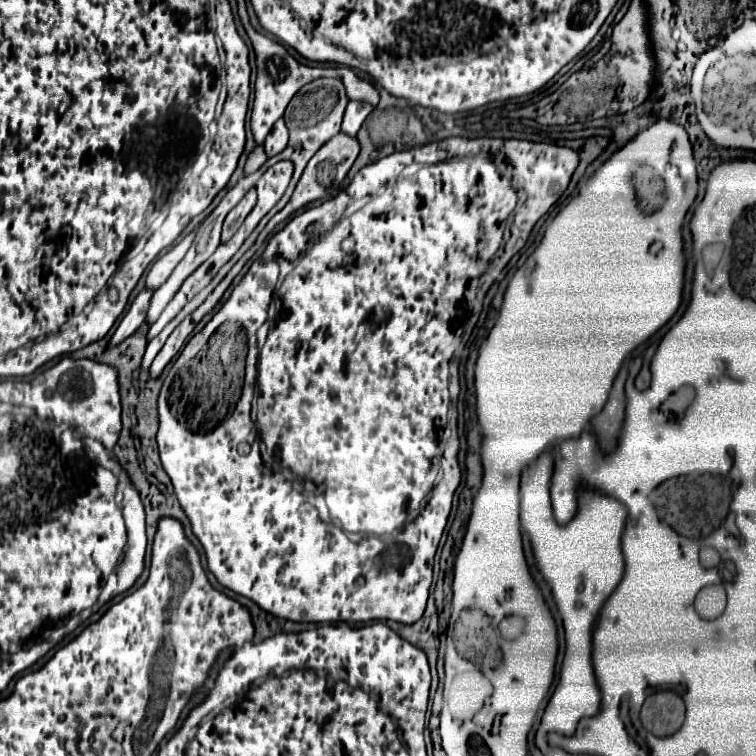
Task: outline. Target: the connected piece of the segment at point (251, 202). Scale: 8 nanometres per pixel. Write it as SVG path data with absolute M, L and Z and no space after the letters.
M251 189L231 211L229 215L225 217L225 223L223 223L223 233L221 233L221 243L227 243L235 233L237 229L241 227L241 223L245 221L245 217L249 215L249 211L255 207L255 189Z

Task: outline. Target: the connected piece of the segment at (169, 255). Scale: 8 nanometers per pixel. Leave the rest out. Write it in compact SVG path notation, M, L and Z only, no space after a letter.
M199 225L187 235L187 237L183 237L171 251L167 251L163 257L159 257L153 265L151 265L151 269L149 269L149 273L147 273L147 279L145 279L145 289L157 289L157 287L161 287L165 281L167 281L167 277L173 273L173 269L175 269L175 265L185 257L185 253L189 251L189 247L191 247L191 243L193 243L193 239L195 239L195 233L197 233L197 229L199 229Z

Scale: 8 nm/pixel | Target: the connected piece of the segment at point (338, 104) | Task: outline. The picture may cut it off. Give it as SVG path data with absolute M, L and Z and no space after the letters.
M319 79L301 87L299 93L295 93L291 103L287 105L287 111L283 115L289 127L289 145L279 155L267 159L265 165L275 165L277 161L291 161L295 165L295 173L293 173L293 183L295 183L303 173L307 161L313 157L313 153L317 153L319 147L325 145L325 141L329 141L333 135L339 133L339 125L341 125L341 117L347 101L349 99L339 79Z

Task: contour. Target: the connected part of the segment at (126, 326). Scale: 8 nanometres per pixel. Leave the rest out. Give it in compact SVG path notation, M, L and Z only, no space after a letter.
M145 289L137 295L137 299L135 299L133 305L131 305L131 309L129 309L127 315L121 319L117 331L111 335L111 339L109 339L109 347L119 345L121 341L125 341L129 335L133 335L133 333L143 325L151 295L153 295L153 293L151 293L151 291L145 291Z

